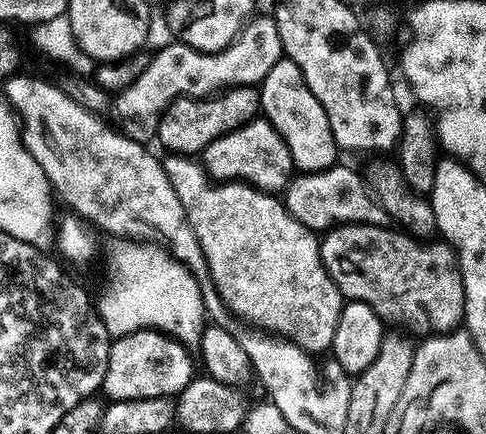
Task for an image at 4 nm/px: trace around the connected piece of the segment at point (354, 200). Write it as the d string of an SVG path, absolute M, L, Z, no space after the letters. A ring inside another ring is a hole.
M342 164L318 172L303 172L292 177L285 191L285 205L287 211L298 222L316 232L326 232L340 224L386 227L392 225L385 208L369 193L365 178Z

